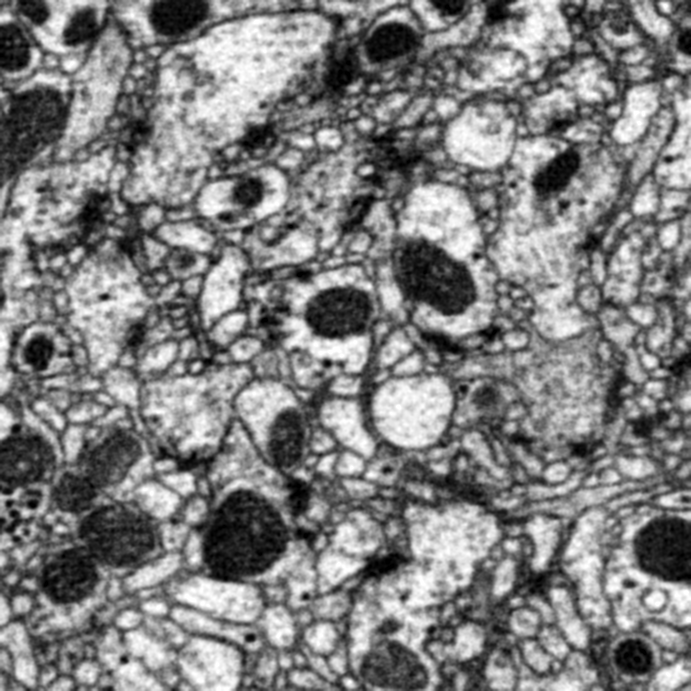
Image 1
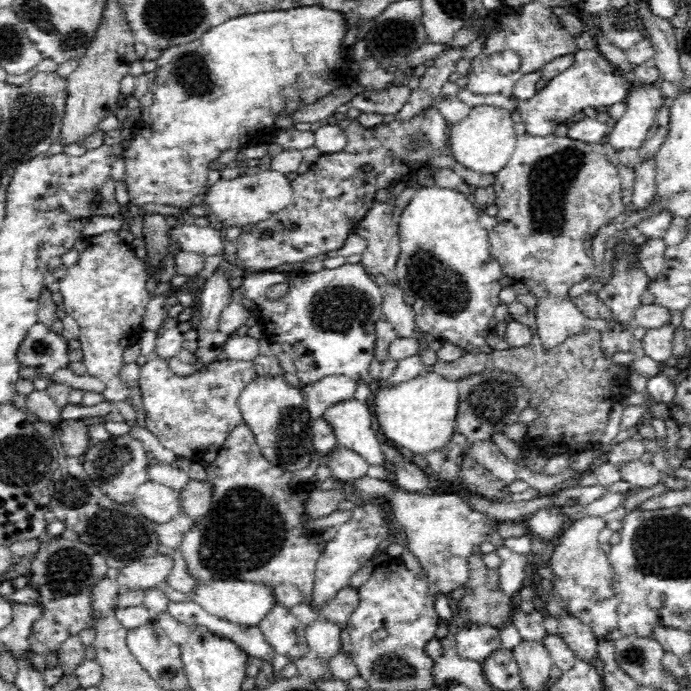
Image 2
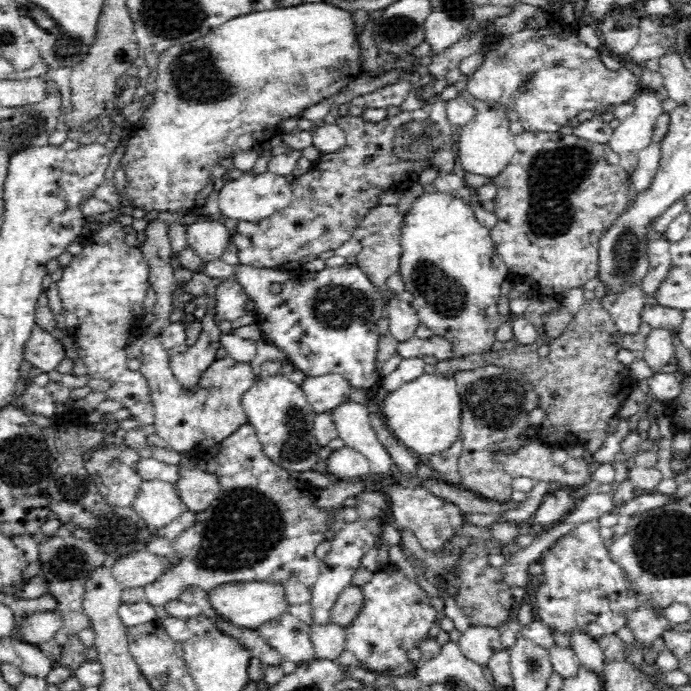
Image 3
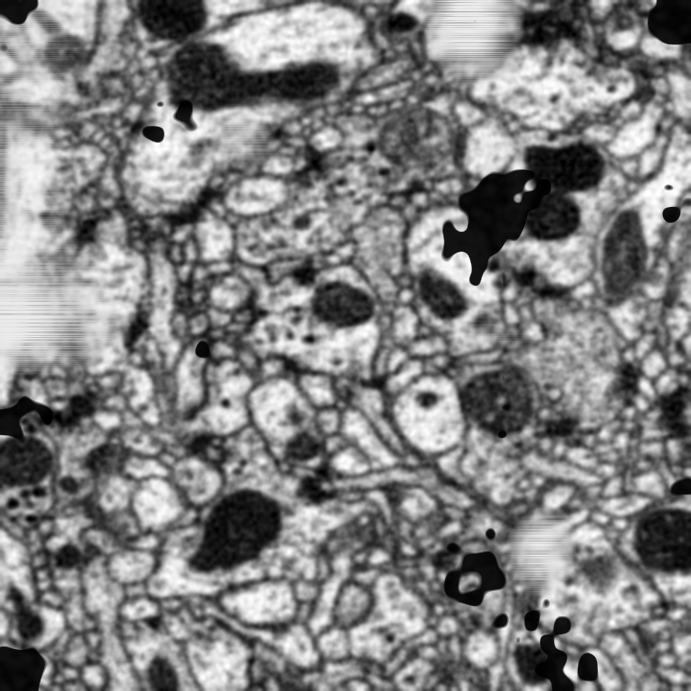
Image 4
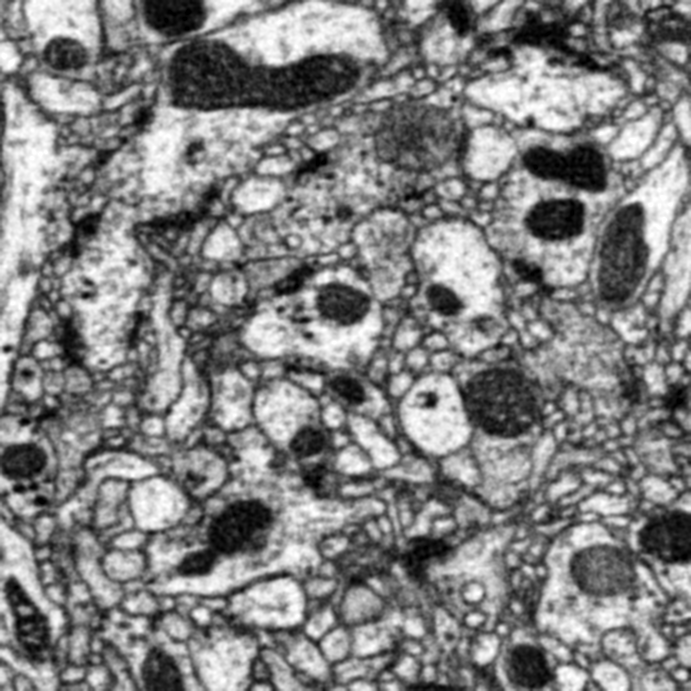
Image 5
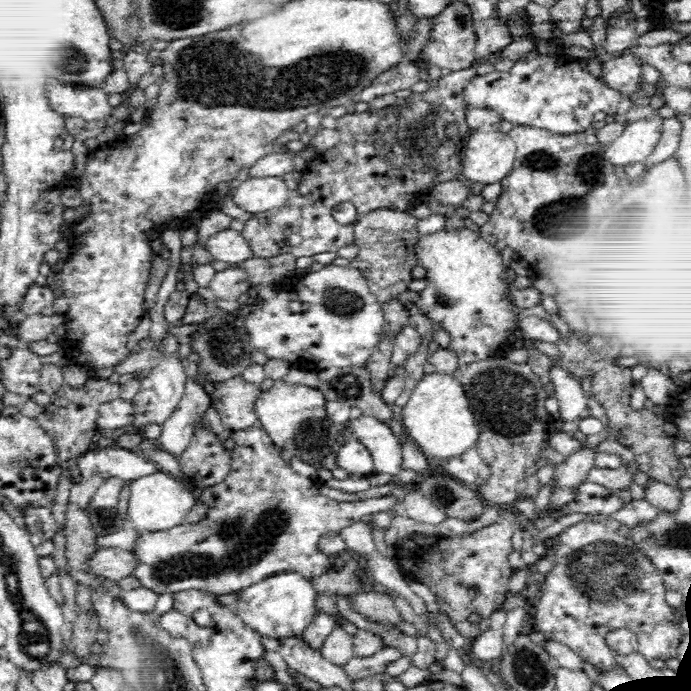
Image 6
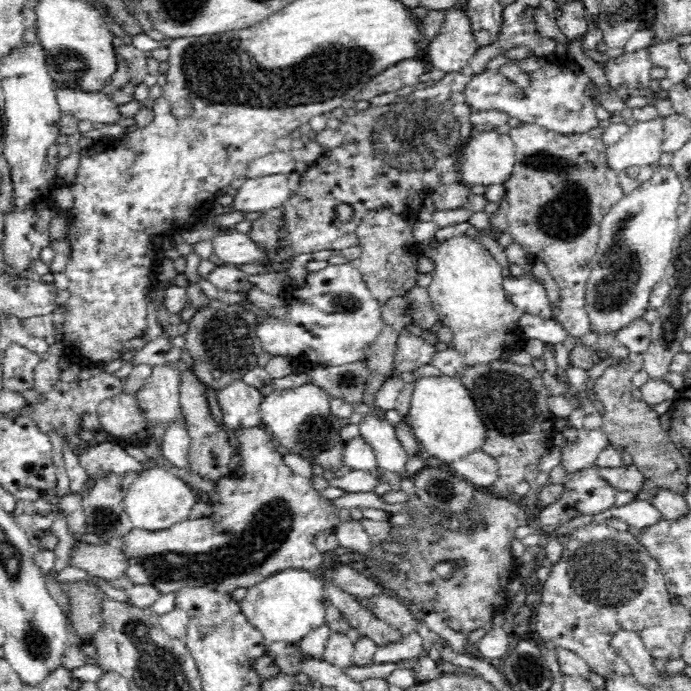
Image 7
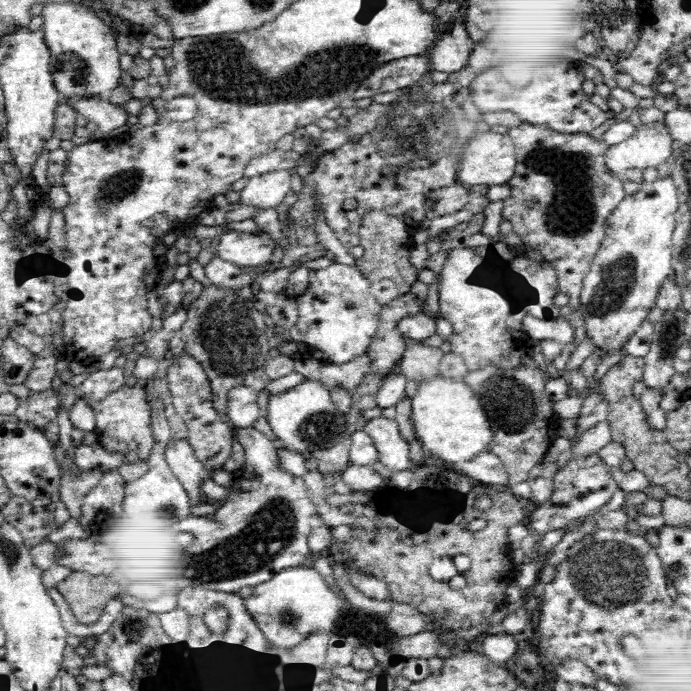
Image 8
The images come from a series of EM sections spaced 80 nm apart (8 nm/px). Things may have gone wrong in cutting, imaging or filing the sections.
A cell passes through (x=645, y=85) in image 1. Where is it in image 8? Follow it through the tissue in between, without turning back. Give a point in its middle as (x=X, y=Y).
(x=651, y=146)

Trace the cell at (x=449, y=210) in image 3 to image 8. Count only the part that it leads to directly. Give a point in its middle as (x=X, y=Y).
(x=487, y=325)

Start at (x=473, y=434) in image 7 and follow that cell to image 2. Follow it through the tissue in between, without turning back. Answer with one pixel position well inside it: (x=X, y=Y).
(x=420, y=415)

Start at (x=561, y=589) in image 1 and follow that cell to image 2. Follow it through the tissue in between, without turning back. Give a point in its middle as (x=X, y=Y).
(x=580, y=639)

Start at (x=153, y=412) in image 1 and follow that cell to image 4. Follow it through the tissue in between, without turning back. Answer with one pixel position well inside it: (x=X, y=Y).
(x=225, y=411)

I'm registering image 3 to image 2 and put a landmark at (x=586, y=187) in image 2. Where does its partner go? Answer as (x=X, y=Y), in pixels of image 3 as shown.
(x=586, y=187)

